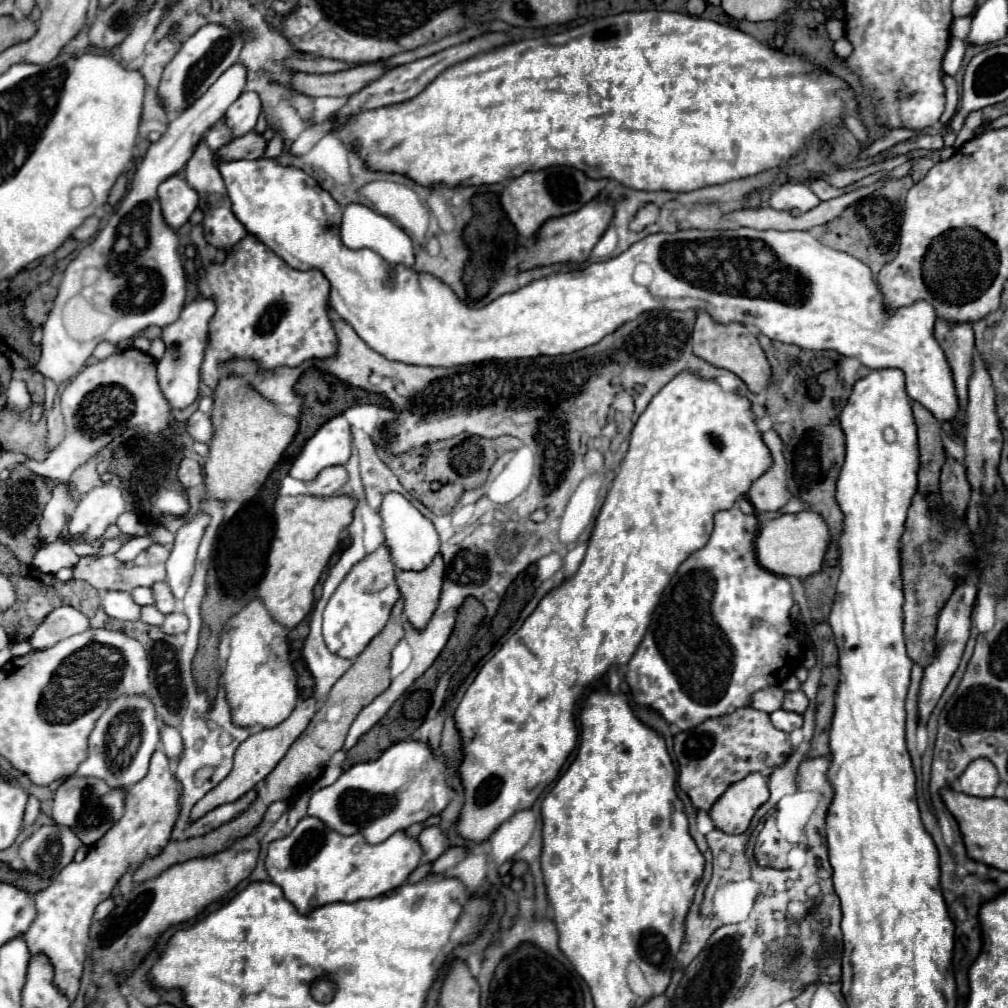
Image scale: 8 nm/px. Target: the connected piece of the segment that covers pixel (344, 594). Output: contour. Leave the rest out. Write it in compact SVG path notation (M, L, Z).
M380 546L376 552L358 562L350 574L336 588L324 610L322 634L328 650L340 658L356 658L370 640L386 626L394 602L400 598L398 586L394 582L396 566L390 560L386 546Z

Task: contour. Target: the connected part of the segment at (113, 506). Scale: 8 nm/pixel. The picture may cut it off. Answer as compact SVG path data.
M106 482L82 496L68 524L68 532L72 536L84 536L80 542L94 542L102 538L104 530L114 524L124 510L126 500L120 482Z

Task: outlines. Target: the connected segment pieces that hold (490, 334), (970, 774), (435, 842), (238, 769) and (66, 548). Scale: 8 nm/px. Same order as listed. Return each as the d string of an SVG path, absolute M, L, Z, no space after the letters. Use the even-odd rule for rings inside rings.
M258 158L258 160L238 160L238 162L226 162L226 164L220 164L218 166L222 178L224 178L224 184L226 184L226 190L228 190L228 196L232 200L232 212L236 214L236 218L246 226L246 230L250 234L254 234L262 244L266 244L272 252L276 252L286 264L290 264L292 268L296 270L312 270L312 268L318 268L324 272L324 276L330 280L330 308L336 310L354 330L356 334L372 348L376 350L378 354L382 354L384 358L388 360L398 360L398 362L406 362L406 364L420 364L420 366L458 366L458 364L478 364L478 362L484 362L484 360L512 360L512 358L536 358L536 356L558 356L558 354L570 354L570 352L576 352L576 350L582 350L582 348L588 348L592 344L598 344L606 334L612 334L616 328L620 328L622 324L626 324L626 320L634 320L638 318L642 312L650 312L650 310L702 310L706 314L712 316L714 322L718 324L730 324L730 322L738 322L738 324L744 324L744 326L756 326L762 334L766 334L768 338L772 340L778 340L778 342L786 342L786 344L796 344L800 348L806 348L806 350L836 350L838 354L842 356L856 356L860 358L860 362L870 368L870 370L880 370L880 368L900 368L904 374L906 374L906 392L912 400L920 402L922 406L926 406L940 422L948 422L954 418L954 414L958 412L958 398L956 398L956 390L954 390L954 382L952 382L952 374L950 374L950 366L946 362L946 356L942 352L942 348L938 346L936 338L934 338L934 322L936 322L936 314L934 314L934 308L928 304L928 302L916 302L912 306L906 306L906 308L898 308L894 314L888 314L886 308L884 308L884 300L882 300L882 294L872 278L872 272L870 268L860 262L858 258L854 256L848 256L844 252L838 252L838 250L832 250L828 246L824 246L822 242L818 242L814 236L810 236L810 232L778 232L778 230L752 230L752 228L734 228L734 230L678 230L674 234L666 234L666 232L658 232L658 234L650 234L646 236L644 240L632 244L626 252L622 252L620 256L616 258L610 258L610 260L602 260L602 262L594 262L590 266L586 266L584 270L572 270L572 272L558 272L558 274L552 274L548 278L540 278L540 280L534 280L530 282L528 286L520 288L518 292L510 292L510 294L504 294L500 298L496 298L494 302L490 302L488 306L484 308L474 308L470 304L464 304L458 300L458 296L452 292L450 286L446 286L442 280L430 276L430 274L420 274L420 272L414 272L412 268L406 268L406 266L396 266L396 282L392 286L386 286L384 280L386 280L386 272L388 272L388 264L378 258L378 254L374 254L372 250L350 250L346 246L342 246L342 240L340 240L340 220L342 220L342 212L338 208L338 204L334 202L334 198L312 178L308 176L306 172L298 170L298 168L292 168L292 166L282 166L278 164L276 160L268 160L268 158ZM638 262L642 262L642 266L646 266L646 274L648 276L642 276L640 278L640 284L634 280L634 272L636 272L636 266Z
M976 758L966 766L966 770L958 776L956 782L958 782L958 790L964 794L990 798L994 796L1000 778L996 766L990 760Z
M438 826L424 828L416 840L418 840L418 844L422 846L422 852L424 852L422 854L422 862L434 862L448 848L446 838L444 838L444 834L440 832Z
M308 698L308 700L302 700L294 710L292 714L278 726L274 728L268 728L268 730L260 730L252 736L248 736L236 750L234 754L234 768L232 772L214 788L210 790L210 794L206 794L202 800L198 800L198 806L194 806L194 810L190 812L190 822L196 822L198 818L202 818L204 814L208 814L210 810L222 806L222 804L228 804L228 802L236 802L238 798L242 798L248 790L252 790L256 784L260 784L274 768L276 764L282 760L282 756L288 752L288 748L292 746L292 742L304 732L304 728L308 726L308 722L312 720L316 712L316 700L314 698Z
M58 538L56 542L44 544L38 550L38 554L34 556L34 566L40 572L54 574L64 566L76 566L78 560L80 560L80 556L76 556L72 552L72 544L68 540L64 540L64 538Z

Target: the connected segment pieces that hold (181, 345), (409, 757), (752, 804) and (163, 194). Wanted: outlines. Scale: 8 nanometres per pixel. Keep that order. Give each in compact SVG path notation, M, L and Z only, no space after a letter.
M194 298L184 306L180 318L162 328L162 342L166 344L166 354L158 362L158 384L168 400L168 404L176 410L184 410L198 400L198 384L200 384L200 364L204 356L204 348L208 342L208 322L216 312L216 304L210 298Z
M404 740L390 746L380 758L372 762L354 764L352 768L342 772L334 784L320 788L312 794L308 816L314 816L326 822L326 826L330 826L332 830L338 830L338 834L346 834L346 836L362 834L366 842L378 844L378 842L384 842L394 832L406 830L414 822L424 822L426 818L440 814L450 800L450 786L446 782L446 762L442 758L434 758L430 752L432 748L424 742Z
M760 772L748 774L742 782L734 782L710 810L710 818L718 830L726 834L742 834L748 830L756 810L768 800L768 780Z
M172 176L158 186L158 200L160 200L164 222L172 230L178 230L182 224L188 222L190 214L196 210L198 192L192 190L186 184L186 180Z

